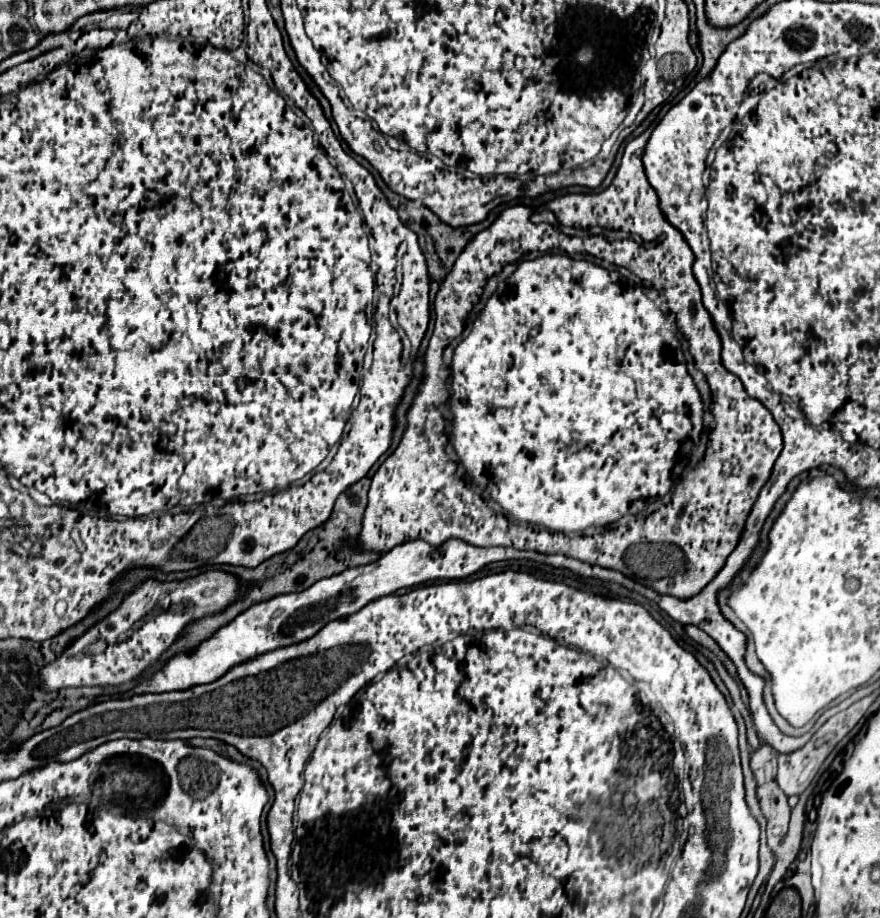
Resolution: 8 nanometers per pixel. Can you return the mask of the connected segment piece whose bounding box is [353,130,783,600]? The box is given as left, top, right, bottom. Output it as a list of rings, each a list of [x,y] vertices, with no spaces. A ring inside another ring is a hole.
[[[645,130],[645,132],[643,132],[643,134],[641,134],[641,136],[639,136],[639,138],[635,138],[635,140],[631,140],[631,142],[629,142],[629,144],[627,144],[627,146],[625,146],[625,154],[623,154],[623,160],[621,160],[621,166],[619,166],[619,170],[617,170],[617,174],[615,174],[615,178],[613,178],[613,182],[611,182],[611,186],[609,186],[609,188],[605,188],[605,190],[603,190],[603,192],[597,192],[597,194],[577,194],[577,192],[573,192],[573,194],[563,194],[563,196],[557,196],[557,198],[555,198],[555,202],[549,202],[549,206],[551,206],[551,208],[553,208],[553,210],[555,210],[555,214],[557,214],[557,220],[559,220],[559,222],[561,222],[561,224],[569,224],[569,226],[573,226],[573,224],[579,224],[579,226],[583,226],[583,228],[587,228],[587,226],[601,226],[601,228],[609,228],[609,230],[625,230],[625,232],[631,232],[631,234],[637,234],[637,236],[639,236],[639,238],[641,238],[641,240],[643,240],[643,242],[653,242],[653,244],[649,244],[649,246],[647,246],[647,248],[645,248],[645,247],[644,247],[644,246],[642,246],[642,245],[641,245],[641,244],[637,244],[637,243],[636,243],[636,242],[635,242],[635,241],[634,241],[634,240],[633,240],[633,236],[629,236],[629,238],[623,238],[623,240],[609,240],[609,238],[607,238],[607,236],[603,236],[603,234],[585,234],[585,236],[567,236],[567,234],[563,234],[563,232],[561,232],[561,230],[559,230],[559,228],[557,228],[557,226],[551,226],[551,224],[533,224],[533,222],[531,222],[531,220],[530,220],[530,218],[531,218],[531,216],[532,216],[532,213],[533,213],[533,209],[532,209],[532,208],[530,208],[530,207],[529,207],[529,206],[523,206],[523,204],[515,204],[515,206],[509,206],[509,208],[505,208],[505,210],[503,210],[503,212],[501,212],[501,214],[499,214],[499,216],[497,216],[497,218],[495,218],[495,222],[493,222],[493,224],[491,224],[491,226],[489,226],[489,228],[485,228],[485,230],[481,230],[481,232],[477,232],[477,236],[473,236],[473,240],[471,240],[471,242],[469,242],[469,244],[467,244],[467,248],[465,248],[465,252],[461,252],[461,256],[457,256],[457,260],[455,260],[455,264],[453,264],[453,268],[451,268],[451,272],[449,272],[449,276],[445,276],[445,280],[443,280],[443,282],[441,282],[441,286],[439,286],[439,292],[437,292],[437,296],[435,296],[435,328],[433,328],[433,334],[431,334],[431,340],[429,340],[429,346],[427,346],[427,350],[425,350],[425,356],[423,356],[423,380],[421,380],[421,384],[419,384],[419,388],[417,388],[417,394],[415,394],[415,400],[413,400],[413,404],[411,404],[411,406],[409,406],[409,410],[407,410],[407,428],[405,428],[405,432],[403,432],[403,438],[401,438],[401,442],[399,442],[399,446],[397,446],[397,448],[395,448],[395,452],[393,452],[393,454],[391,454],[391,456],[389,456],[389,458],[387,458],[387,460],[385,460],[385,462],[383,462],[383,464],[381,464],[381,466],[379,466],[379,470],[377,470],[377,474],[375,474],[375,476],[373,476],[373,482],[371,482],[371,488],[369,488],[369,504],[367,504],[367,510],[365,510],[365,514],[363,514],[363,522],[361,522],[361,532],[359,532],[359,534],[357,534],[357,538],[353,538],[353,542],[355,542],[355,546],[357,546],[357,548],[359,548],[359,550],[369,550],[369,552],[379,552],[379,554],[383,554],[383,552],[389,552],[389,550],[391,550],[391,548],[393,548],[393,546],[397,546],[397,544],[403,544],[403,542],[409,542],[409,540],[417,540],[417,538],[421,538],[421,540],[425,540],[425,542],[429,542],[429,544],[431,544],[431,546],[433,546],[433,548],[437,548],[437,546],[441,546],[441,544],[443,544],[443,542],[445,542],[445,540],[449,540],[449,538],[459,538],[459,540],[463,540],[463,542],[467,542],[467,544],[471,544],[471,542],[475,542],[475,546],[511,546],[511,544],[513,544],[513,546],[515,546],[515,548],[519,548],[519,550],[535,550],[535,552],[543,552],[543,554],[565,554],[565,556],[569,556],[569,558],[577,558],[577,560],[581,560],[581,562],[587,562],[587,564],[597,564],[597,566],[603,566],[603,568],[611,568],[611,570],[619,570],[619,572],[623,572],[623,574],[625,574],[625,576],[629,576],[629,578],[633,578],[633,580],[637,580],[637,582],[641,582],[641,584],[645,584],[645,586],[649,586],[649,588],[653,588],[653,590],[655,590],[655,592],[659,592],[659,594],[669,594],[669,596],[677,596],[677,598],[683,598],[683,600],[685,600],[685,598],[691,598],[691,596],[695,596],[695,594],[699,594],[699,592],[701,592],[701,590],[703,590],[703,588],[705,588],[705,586],[707,586],[707,584],[709,584],[709,582],[711,582],[711,580],[713,580],[713,576],[717,576],[717,572],[719,572],[719,570],[721,570],[721,568],[723,568],[723,566],[725,566],[725,562],[726,562],[726,559],[727,559],[727,558],[728,558],[728,556],[729,556],[729,555],[730,555],[730,554],[731,554],[731,553],[732,553],[732,552],[733,552],[733,550],[735,550],[735,548],[737,548],[737,544],[739,544],[739,540],[741,540],[741,532],[743,532],[743,530],[745,530],[745,520],[747,520],[747,518],[749,518],[749,512],[751,512],[751,508],[753,508],[753,504],[755,504],[755,502],[757,502],[757,496],[759,496],[759,492],[761,492],[761,488],[763,488],[763,486],[765,486],[765,480],[767,480],[767,478],[769,478],[769,474],[771,474],[771,470],[773,470],[773,464],[775,464],[775,460],[777,460],[777,456],[779,456],[779,452],[781,452],[781,448],[783,448],[783,440],[781,440],[781,430],[779,430],[779,426],[777,426],[777,422],[775,422],[775,420],[773,420],[773,416],[771,416],[771,412],[769,412],[769,410],[767,410],[767,408],[765,408],[765,406],[763,406],[763,404],[761,404],[761,402],[759,402],[759,400],[755,400],[755,398],[751,398],[751,396],[747,396],[747,392],[745,392],[745,388],[743,388],[743,384],[741,384],[741,380],[739,380],[739,378],[737,378],[737,376],[733,376],[733,374],[731,374],[731,372],[729,372],[729,370],[725,370],[725,368],[723,368],[723,364],[721,364],[721,338],[719,338],[719,332],[717,332],[717,334],[715,334],[715,324],[713,324],[713,318],[711,318],[711,314],[709,314],[709,312],[707,312],[707,310],[705,310],[705,306],[703,306],[703,300],[701,300],[701,288],[699,288],[699,284],[697,284],[697,280],[695,280],[695,276],[693,276],[693,260],[695,260],[695,256],[693,256],[693,252],[691,252],[691,248],[689,248],[689,244],[685,244],[685,238],[683,238],[683,236],[681,236],[681,232],[679,232],[679,230],[677,230],[677,228],[673,228],[673,226],[672,226],[672,225],[671,225],[671,224],[670,224],[670,223],[669,223],[669,222],[668,222],[668,221],[667,221],[667,219],[666,219],[666,218],[665,218],[665,216],[664,216],[664,215],[663,215],[663,213],[662,213],[662,211],[661,211],[661,209],[660,209],[660,207],[659,207],[659,200],[657,200],[657,194],[655,194],[655,192],[653,192],[653,186],[651,186],[651,184],[649,184],[649,180],[647,180],[647,176],[645,176],[645,166],[643,166],[643,160],[641,160],[641,154],[643,154],[643,150],[645,150],[645,144],[647,144],[647,142],[649,142],[649,140],[647,140],[647,132],[649,132],[649,130]],[[529,250],[541,250],[541,252],[545,252],[545,254],[541,254],[541,256],[539,256],[539,258],[535,258],[535,260],[519,260],[519,258],[521,258],[521,256],[523,256],[523,254],[527,254],[527,252],[529,252]],[[575,252],[583,252],[583,254],[589,254],[589,256],[595,256],[595,258],[597,258],[597,260],[605,260],[605,261],[603,261],[603,266],[601,266],[601,264],[597,264],[597,262],[593,262],[593,260],[589,260],[589,258],[583,258],[583,257],[584,257],[584,256],[583,256],[583,255],[582,255],[582,254],[581,254],[581,253],[576,253],[576,255],[575,255],[575,256],[574,256],[574,258],[573,258],[573,256],[569,256],[569,254],[575,254]],[[517,260],[519,260],[519,263],[517,263],[517,264],[518,264],[518,265],[517,265],[517,269],[516,269],[516,271],[515,271],[515,272],[514,272],[514,273],[513,273],[513,274],[512,274],[512,275],[510,275],[510,276],[509,276],[509,277],[508,277],[508,279],[507,279],[507,281],[509,281],[509,282],[507,282],[507,290],[503,290],[503,292],[501,292],[501,290],[497,290],[497,292],[493,292],[493,296],[491,296],[491,298],[489,298],[489,300],[487,300],[487,304],[485,304],[485,306],[483,306],[483,308],[481,308],[481,310],[477,310],[477,312],[475,312],[475,314],[473,314],[473,318],[471,318],[471,330],[469,330],[469,334],[467,334],[467,336],[465,336],[465,338],[463,338],[463,340],[459,340],[459,344],[457,344],[457,346],[455,346],[455,352],[453,352],[453,362],[451,362],[451,368],[449,368],[449,378],[451,378],[451,397],[450,397],[450,399],[451,399],[451,405],[450,405],[450,401],[447,401],[447,402],[446,402],[446,403],[445,403],[445,400],[447,400],[447,388],[445,388],[445,380],[447,380],[447,374],[445,374],[445,372],[443,372],[443,362],[441,362],[441,354],[443,354],[443,350],[445,350],[445,346],[447,346],[447,344],[451,344],[451,342],[453,342],[453,340],[455,340],[455,338],[457,338],[457,336],[459,336],[459,334],[461,334],[461,330],[463,330],[463,326],[465,326],[465,324],[467,324],[467,320],[469,320],[469,314],[471,314],[471,312],[473,312],[473,304],[475,304],[475,302],[477,302],[477,300],[479,300],[479,296],[481,296],[481,288],[483,288],[483,284],[485,284],[485,280],[487,280],[487,278],[489,278],[489,276],[491,276],[491,274],[497,274],[497,272],[501,272],[501,270],[503,270],[503,266],[505,266],[505,264],[511,264],[511,262],[517,262]],[[631,272],[633,272],[633,274],[635,274],[635,276],[639,276],[639,278],[641,278],[641,280],[643,280],[643,284],[645,284],[645,286],[655,286],[655,288],[659,288],[659,290],[663,290],[663,292],[665,292],[665,300],[667,300],[667,306],[669,306],[669,310],[671,310],[671,312],[673,312],[673,314],[675,314],[675,318],[677,318],[677,328],[679,328],[679,332],[683,332],[683,334],[685,334],[685,338],[687,338],[687,340],[689,340],[689,352],[691,352],[691,356],[693,356],[693,358],[695,358],[695,364],[697,364],[697,368],[699,368],[699,370],[701,370],[701,372],[703,372],[703,374],[705,374],[705,376],[707,376],[707,380],[709,380],[709,386],[711,386],[711,392],[713,392],[713,404],[711,404],[711,412],[713,412],[713,414],[715,414],[715,420],[713,420],[713,424],[709,424],[709,426],[707,426],[707,432],[709,432],[709,446],[707,446],[707,452],[705,452],[705,458],[703,458],[703,460],[701,460],[701,462],[699,462],[699,464],[697,464],[697,466],[695,466],[695,468],[693,468],[693,470],[691,470],[691,472],[689,472],[689,474],[687,474],[687,476],[683,476],[683,478],[681,478],[681,480],[679,480],[679,484],[677,484],[677,486],[675,486],[675,482],[677,482],[677,478],[679,478],[679,474],[681,474],[681,472],[683,472],[683,470],[685,470],[685,466],[689,466],[689,458],[691,458],[691,456],[693,456],[693,452],[695,452],[695,448],[697,448],[697,444],[699,444],[699,442],[701,442],[701,436],[703,436],[703,432],[705,432],[705,426],[703,426],[703,416],[705,416],[705,406],[703,406],[703,398],[701,398],[701,392],[699,392],[699,388],[697,388],[697,384],[695,384],[695,380],[693,380],[693,378],[691,378],[691,374],[689,374],[689,370],[687,370],[687,362],[685,362],[685,352],[683,352],[683,346],[681,346],[681,340],[677,340],[677,336],[673,336],[673,328],[675,328],[675,324],[673,324],[673,320],[671,320],[671,318],[669,318],[669,316],[667,316],[667,314],[665,314],[665,312],[663,312],[663,310],[661,310],[661,308],[659,308],[659,306],[657,306],[657,304],[655,304],[655,302],[653,302],[653,300],[651,300],[651,298],[649,298],[649,296],[647,296],[647,288],[645,288],[645,286],[643,286],[643,284],[638,284],[638,283],[641,283],[641,281],[640,281],[640,280],[639,280],[639,279],[638,279],[638,278],[637,278],[637,277],[635,277],[635,276],[634,276],[634,275],[633,275],[633,274],[632,274],[632,273],[631,273]],[[441,404],[445,404],[445,408],[446,408],[446,410],[447,410],[447,411],[450,411],[450,408],[451,408],[451,418],[449,418],[449,442],[451,442],[451,443],[449,443],[449,444],[448,444],[448,445],[447,445],[447,447],[446,447],[446,450],[445,450],[445,444],[447,444],[447,436],[445,436],[445,426],[447,426],[447,416],[443,416],[443,414],[435,414],[435,410],[437,410],[437,406],[441,406]],[[465,470],[467,470],[467,478],[469,478],[469,480],[471,480],[471,482],[473,482],[473,484],[477,484],[477,486],[479,486],[479,488],[483,488],[483,490],[485,490],[485,492],[487,492],[487,494],[489,494],[489,498],[491,498],[491,500],[495,500],[495,502],[497,502],[497,504],[499,504],[499,506],[501,506],[501,508],[503,508],[503,512],[505,512],[505,514],[509,514],[509,516],[513,516],[513,518],[515,518],[515,520],[513,520],[513,518],[507,518],[507,516],[505,516],[505,514],[503,514],[503,516],[497,516],[497,512],[493,512],[493,510],[491,510],[491,506],[489,506],[489,504],[487,504],[487,502],[485,502],[485,498],[483,498],[483,494],[481,494],[481,492],[476,492],[476,491],[475,491],[475,489],[474,489],[474,490],[473,490],[473,486],[472,486],[472,484],[470,484],[470,483],[469,483],[469,482],[467,482],[467,480],[466,480],[466,479],[465,479],[465,478],[462,478],[462,477],[459,477],[459,476],[464,476],[464,473],[465,473]],[[643,510],[645,510],[645,512],[646,512],[646,513],[647,513],[647,514],[649,514],[649,516],[647,516],[647,518],[645,518],[645,520],[641,520],[641,522],[637,522],[637,524],[631,524],[631,526],[619,526],[619,528],[615,528],[615,530],[607,530],[607,528],[613,528],[613,526],[615,526],[615,524],[617,524],[617,522],[619,522],[619,520],[621,520],[621,518],[623,518],[623,516],[627,516],[627,514],[633,514],[633,516],[635,516],[635,514],[639,514],[639,512],[643,512]],[[587,528],[605,528],[605,532],[599,532],[599,534],[597,534],[597,532],[595,532],[595,536],[585,536],[585,534],[575,534],[575,532],[583,532],[583,530],[587,530]],[[639,544],[643,544],[643,546],[645,546],[645,544],[647,544],[647,548],[649,548],[649,550],[651,550],[651,548],[653,548],[653,544],[661,544],[661,546],[673,546],[673,548],[679,548],[679,550],[683,550],[683,554],[685,554],[685,560],[687,560],[687,566],[675,566],[675,564],[673,564],[673,562],[667,562],[667,560],[673,560],[673,558],[645,558],[645,554],[639,554],[639,556],[629,556],[629,554],[631,554],[631,550],[635,550],[635,548],[637,548],[637,546],[639,546]]]

